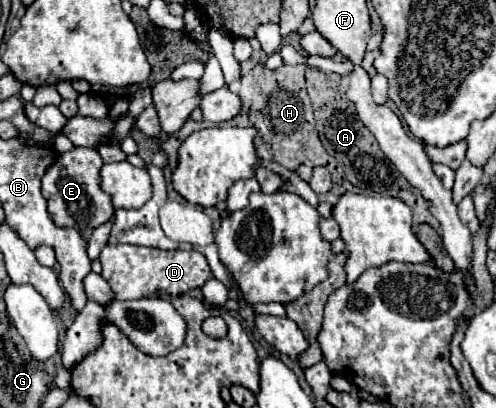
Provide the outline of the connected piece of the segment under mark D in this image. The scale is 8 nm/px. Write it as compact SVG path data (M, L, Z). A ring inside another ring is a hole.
M109 243L101 251L99 261L103 265L101 277L105 277L105 281L109 281L113 295L121 301L151 297L155 291L183 295L187 291L203 287L203 283L211 275L211 269L209 269L205 257L197 251L161 251L161 249L139 247L139 245Z

